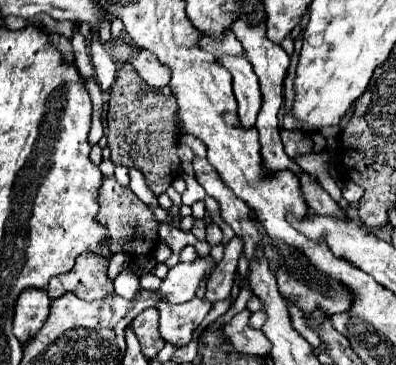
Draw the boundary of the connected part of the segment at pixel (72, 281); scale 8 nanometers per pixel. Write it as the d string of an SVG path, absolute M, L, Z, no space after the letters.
M82 253L70 273L56 275L48 283L48 297L56 299L66 291L76 293L84 301L102 299L114 291L114 281L108 277L108 257Z

